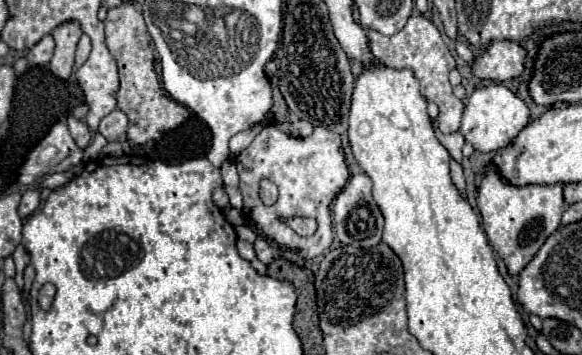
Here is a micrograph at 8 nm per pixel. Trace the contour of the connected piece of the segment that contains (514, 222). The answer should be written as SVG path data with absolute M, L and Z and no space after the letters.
M488 167L488 173L478 191L478 209L482 213L484 231L488 235L490 245L504 261L508 273L518 275L538 253L544 241L560 227L560 219L564 213L564 185L526 185L512 187L506 183L494 167Z

